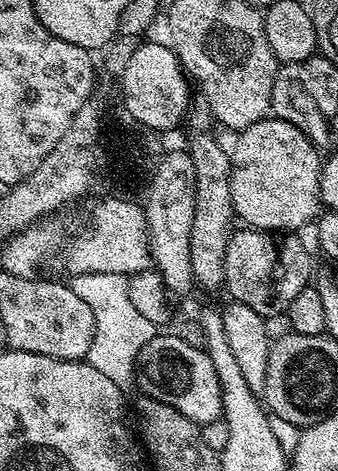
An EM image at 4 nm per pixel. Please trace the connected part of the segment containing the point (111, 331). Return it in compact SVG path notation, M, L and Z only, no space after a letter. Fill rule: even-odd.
M82 274L71 277L70 286L94 313L95 334L86 362L121 388L131 387L140 345L140 319L128 296L128 278L120 274Z

